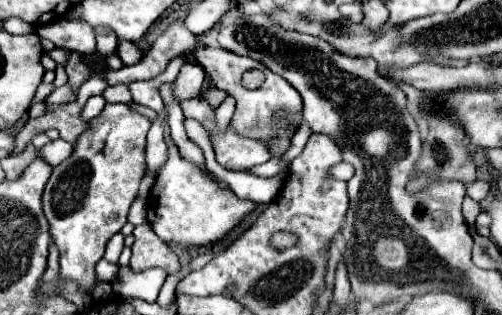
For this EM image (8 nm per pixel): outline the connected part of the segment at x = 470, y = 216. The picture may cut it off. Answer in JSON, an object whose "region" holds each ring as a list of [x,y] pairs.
{"region":[[[465,196],[465,200],[463,200],[463,216],[465,216],[465,220],[467,220],[469,224],[473,224],[475,218],[479,216],[479,212],[481,212],[479,204],[477,204],[475,200],[471,200],[469,196]]]}

